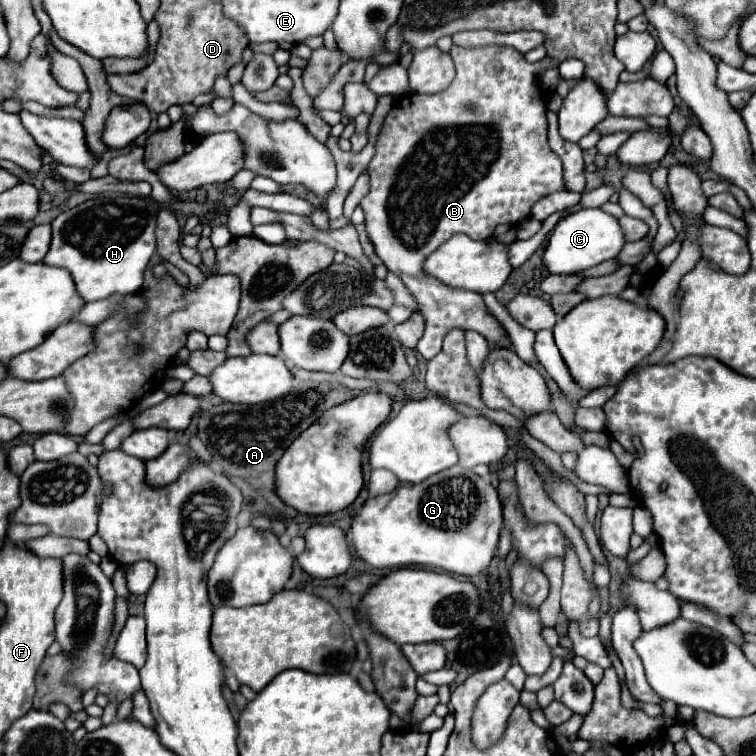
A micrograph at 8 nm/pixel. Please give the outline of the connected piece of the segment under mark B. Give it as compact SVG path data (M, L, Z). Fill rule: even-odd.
M452 46L450 50L450 56L456 64L456 76L454 76L454 82L442 90L442 92L436 92L436 94L406 94L404 98L400 98L394 108L388 112L386 120L384 120L384 126L380 128L378 136L376 136L376 152L374 152L374 158L370 160L368 164L368 174L370 174L370 194L360 202L360 206L364 208L366 212L366 230L368 230L368 236L376 248L376 254L382 258L382 262L388 266L390 272L394 272L402 282L404 286L410 290L410 294L414 296L414 302L418 304L418 312L424 316L426 320L426 332L424 336L420 338L416 350L426 358L434 358L434 354L440 352L440 346L442 346L442 340L444 336L454 330L454 328L464 328L464 330L478 330L486 340L488 344L498 344L500 348L508 348L512 350L512 340L508 336L508 332L504 330L504 326L488 312L484 300L480 294L476 292L468 292L464 288L450 288L446 284L442 284L440 280L434 280L430 276L426 276L426 272L422 270L422 264L424 260L432 254L432 250L436 250L442 242L446 242L448 238L452 238L454 234L462 232L470 238L490 238L494 228L498 224L518 224L520 220L528 218L530 216L530 210L532 206L542 200L544 196L552 194L552 192L560 192L560 190L566 190L564 186L564 170L562 170L562 160L558 158L558 154L554 154L548 146L548 120L546 120L546 102L544 102L544 96L542 96L542 88L540 88L540 80L538 76L546 70L546 68L554 68L558 66L558 62L554 62L552 58L544 58L536 64L530 64L526 62L526 58L514 50L514 48L508 48L508 46L484 46L484 48L460 48L460 46ZM466 102L474 102L474 106L478 106L478 110L474 112L468 112L466 110Z

